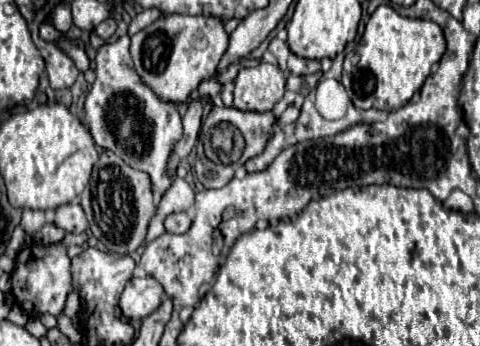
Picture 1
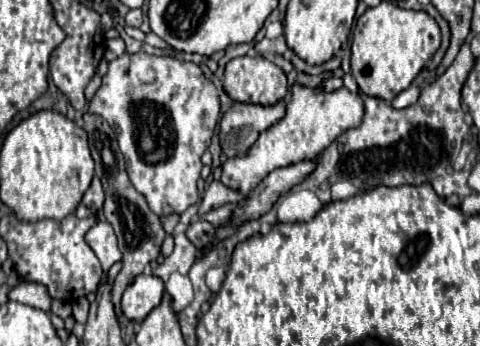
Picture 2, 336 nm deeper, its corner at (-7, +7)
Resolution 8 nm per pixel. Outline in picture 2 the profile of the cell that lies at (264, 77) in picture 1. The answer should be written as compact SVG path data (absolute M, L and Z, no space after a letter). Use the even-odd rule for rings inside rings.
M236 57L226 65L224 91L240 103L274 105L288 93L286 73L264 57Z

